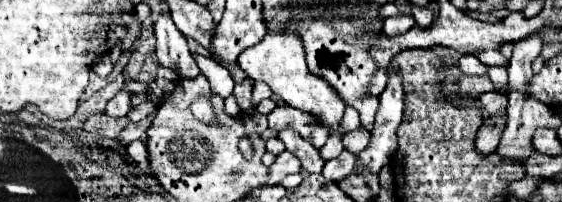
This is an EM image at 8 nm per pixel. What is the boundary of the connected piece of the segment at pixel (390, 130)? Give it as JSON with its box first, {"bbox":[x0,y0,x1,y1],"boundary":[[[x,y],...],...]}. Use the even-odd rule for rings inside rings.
{"bbox":[360,70,404,174],"boundary":[[[392,70],[388,74],[386,90],[380,94],[380,110],[376,114],[376,122],[372,128],[372,140],[364,152],[360,152],[360,160],[364,166],[378,174],[384,164],[390,162],[392,152],[396,152],[396,128],[402,122],[404,110],[404,90],[400,72]]]}

